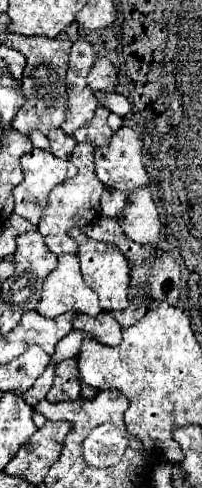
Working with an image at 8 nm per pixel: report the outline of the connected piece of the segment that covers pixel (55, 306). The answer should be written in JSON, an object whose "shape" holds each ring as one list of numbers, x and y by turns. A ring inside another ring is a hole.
{"shape":[[60,255,58,267,44,281,38,313,52,319,72,309,92,317,100,313,96,295,80,295,80,259,76,255]]}

